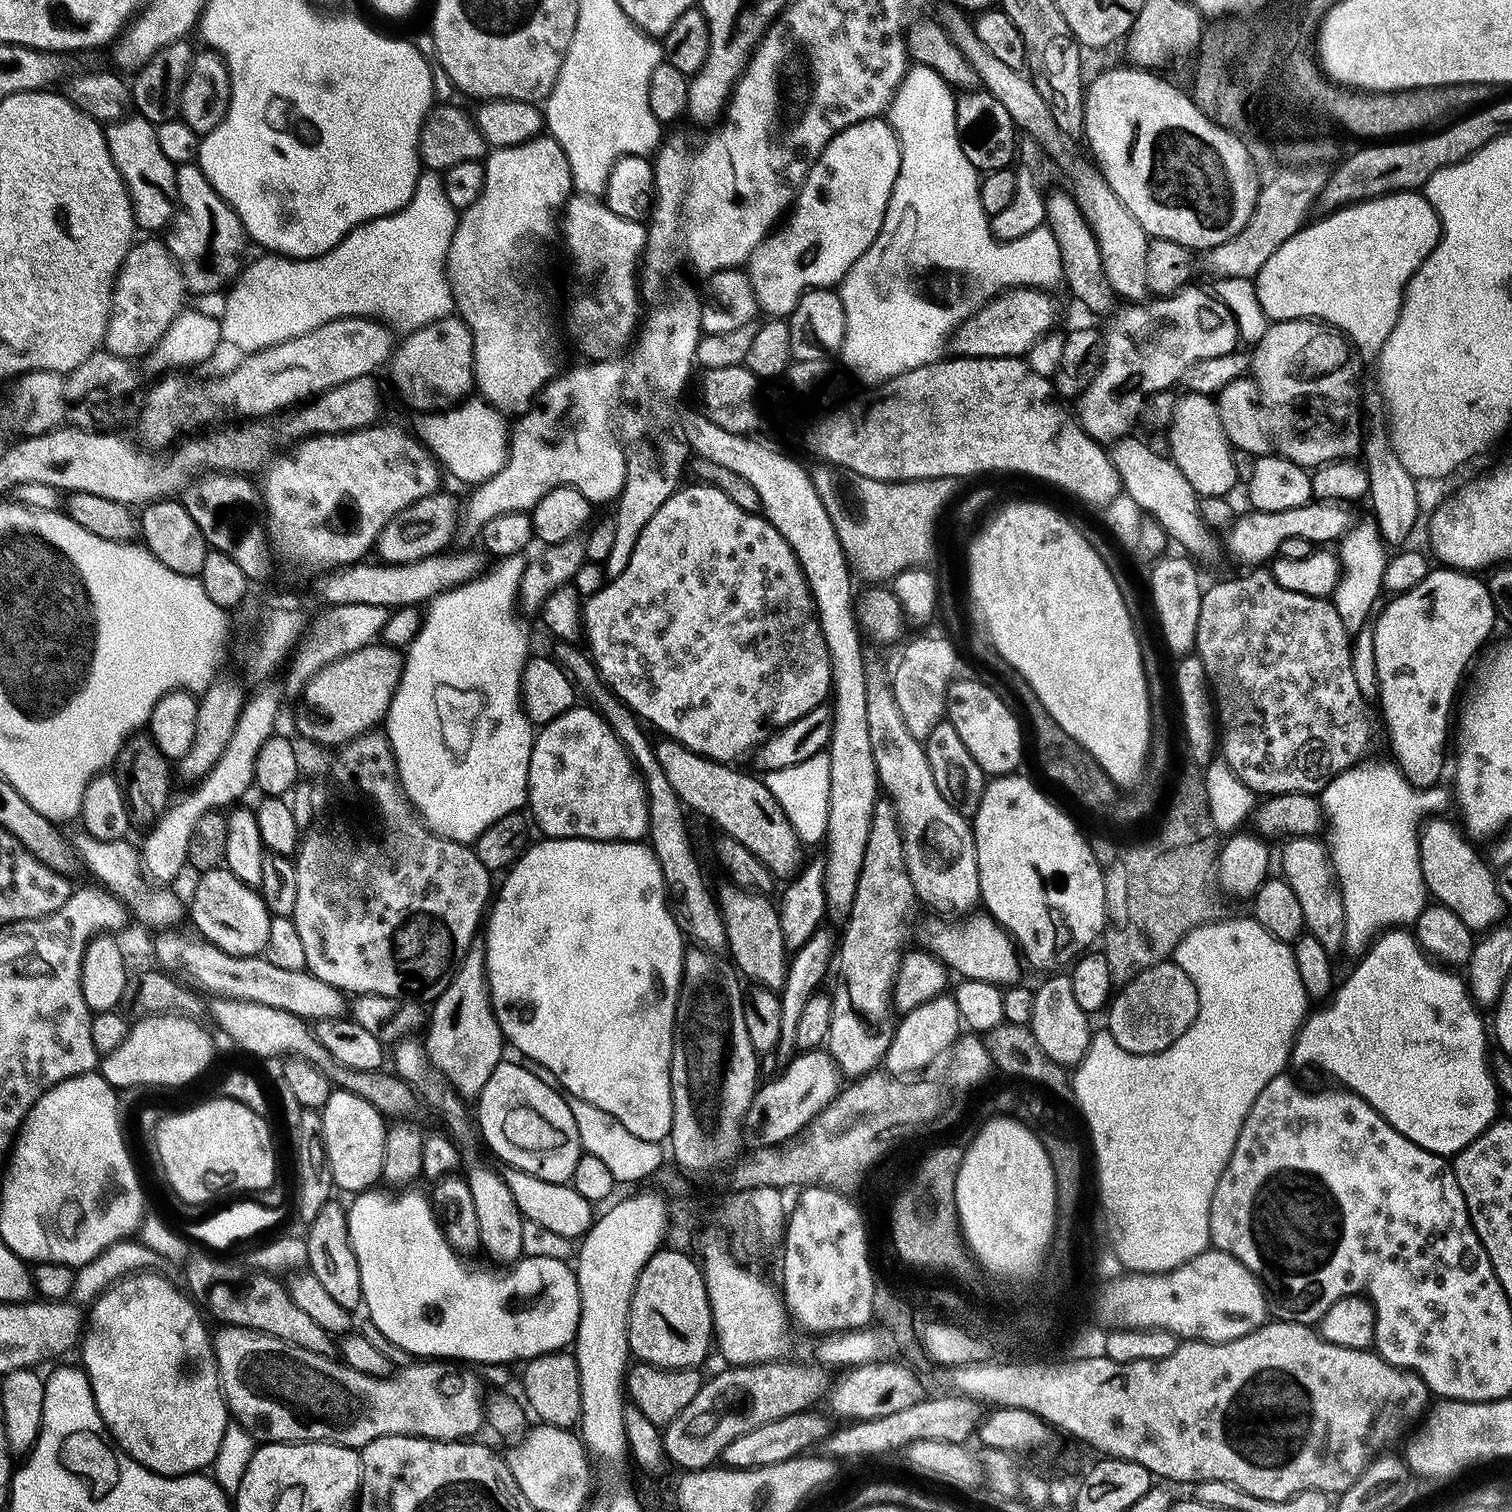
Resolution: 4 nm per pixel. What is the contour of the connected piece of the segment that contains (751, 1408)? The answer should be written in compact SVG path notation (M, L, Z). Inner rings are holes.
M759 1362L757 1364L750 1364L747 1366L728 1366L725 1367L725 1372L720 1372L717 1376L712 1377L710 1380L705 1379L700 1385L700 1392L694 1394L694 1398L690 1402L690 1406L686 1406L686 1410L682 1410L682 1414L678 1414L678 1418L674 1418L662 1432L662 1447L666 1453L669 1461L673 1460L674 1463L680 1467L680 1470L687 1470L689 1472L697 1472L699 1468L711 1468L723 1457L726 1446L730 1446L730 1442L734 1442L734 1438L738 1438L742 1434L746 1434L750 1430L754 1430L758 1426L762 1426L766 1422L774 1422L783 1416L789 1416L795 1412L802 1412L813 1407L815 1400L822 1396L822 1398L829 1395L830 1375L829 1369L824 1366L811 1366L806 1368L802 1364L780 1364L784 1362Z

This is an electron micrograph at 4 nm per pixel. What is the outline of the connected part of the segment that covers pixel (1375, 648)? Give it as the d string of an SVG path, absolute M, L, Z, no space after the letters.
M1436 566L1429 570L1424 579L1417 582L1412 589L1393 595L1384 605L1380 617L1374 623L1372 632L1372 660L1376 663L1376 680L1380 683L1380 708L1384 711L1384 724L1388 727L1388 740L1392 743L1394 763L1400 769L1400 773L1406 777L1416 788L1431 788L1441 783L1440 775L1444 772L1444 751L1450 748L1450 724L1448 728L1448 715L1453 715L1452 699L1456 696L1456 691L1460 688L1460 679L1464 676L1464 671L1468 668L1468 663L1476 656L1476 651L1488 640L1488 635L1492 632L1492 627L1498 621L1498 613L1492 596L1488 590L1487 583L1483 579L1479 580L1479 575L1471 571L1460 571L1449 566Z

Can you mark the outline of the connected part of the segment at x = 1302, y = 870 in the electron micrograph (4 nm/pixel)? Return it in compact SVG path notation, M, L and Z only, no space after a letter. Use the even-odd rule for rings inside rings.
M1297 836L1289 839L1280 856L1282 879L1289 884L1298 903L1302 906L1302 918L1307 935L1313 936L1329 954L1345 947L1346 918L1344 917L1344 899L1340 886L1336 882L1336 873L1332 867L1330 853L1319 839Z

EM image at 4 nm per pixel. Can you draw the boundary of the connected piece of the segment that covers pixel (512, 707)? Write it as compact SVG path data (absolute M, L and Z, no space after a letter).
M523 555L506 556L501 557L495 564L497 565L492 570L487 569L475 579L468 580L456 588L451 588L449 592L436 596L427 605L428 610L426 608L423 613L422 626L406 648L400 684L390 702L386 717L388 741L396 759L396 775L400 777L400 785L404 788L408 801L412 803L420 819L431 832L466 845L475 842L484 830L493 826L494 822L498 822L504 815L521 811L528 798L528 771L530 770L534 725L528 720L521 704L521 680L524 666L530 659L530 652L528 652L528 636L524 633L523 626L516 621L515 614L512 613L518 608L519 584L525 572L527 559Z

